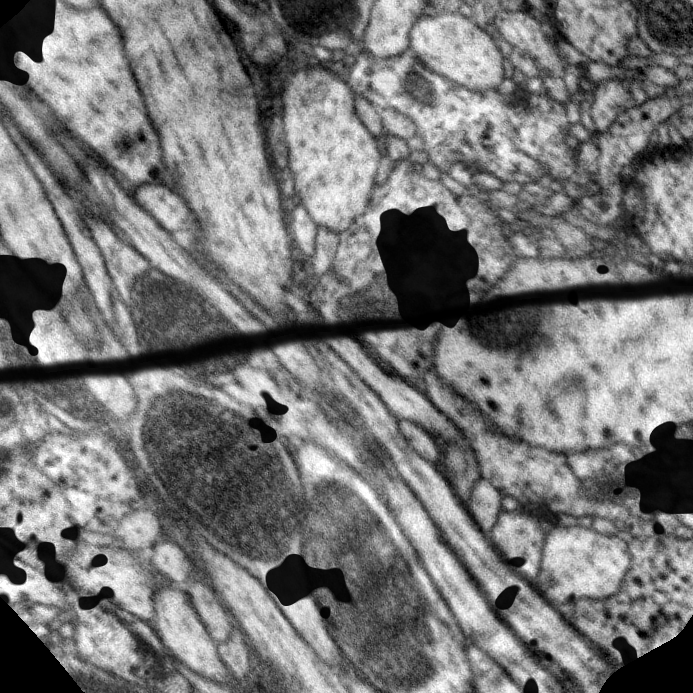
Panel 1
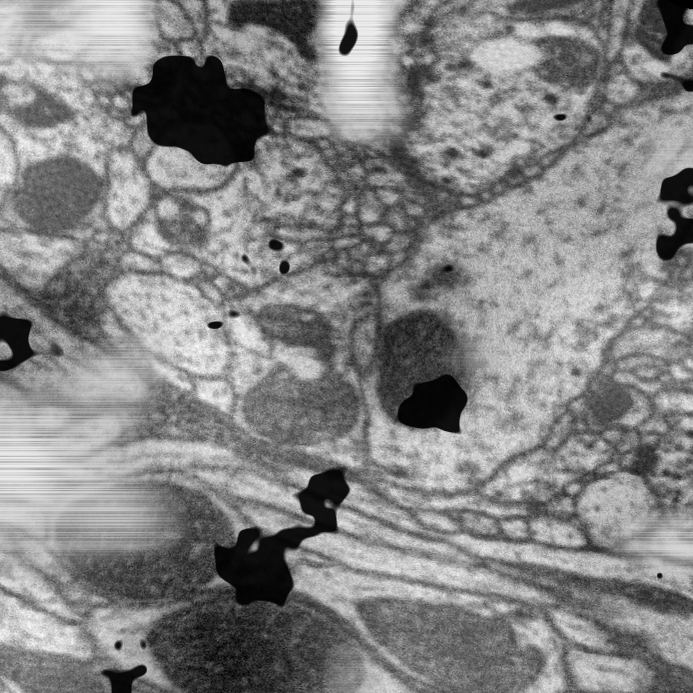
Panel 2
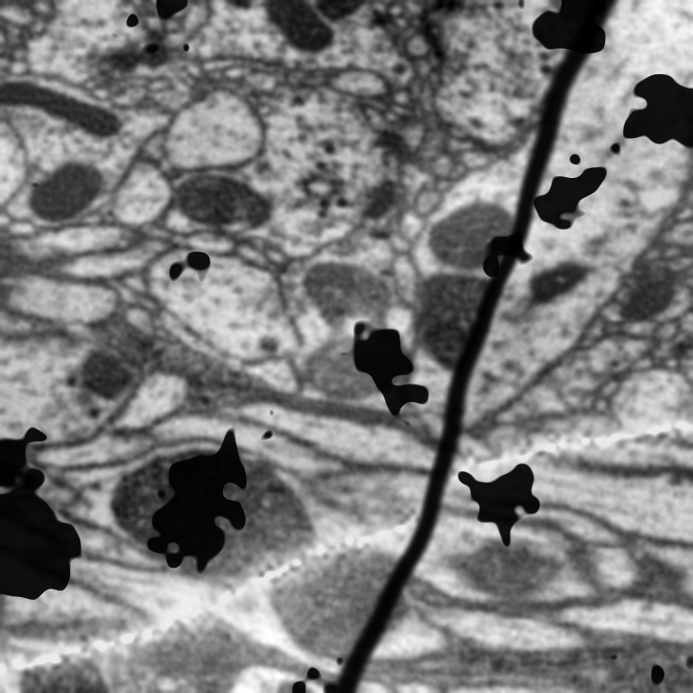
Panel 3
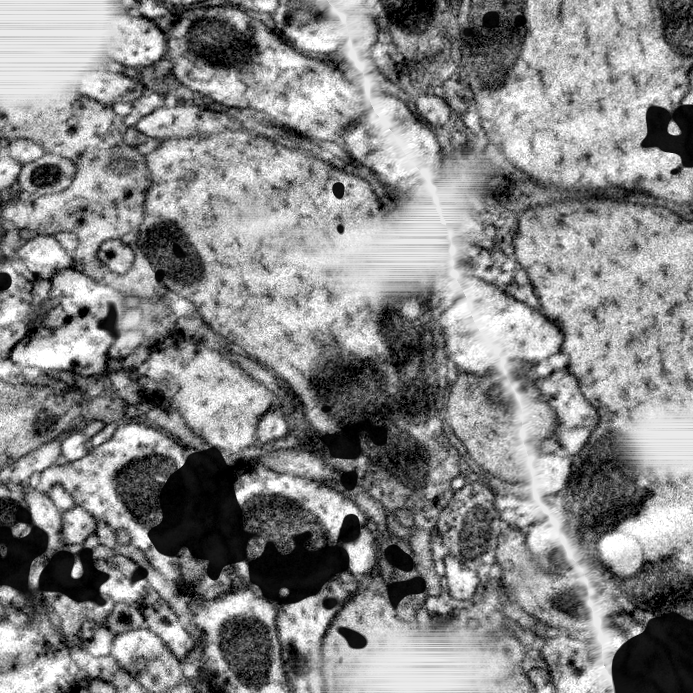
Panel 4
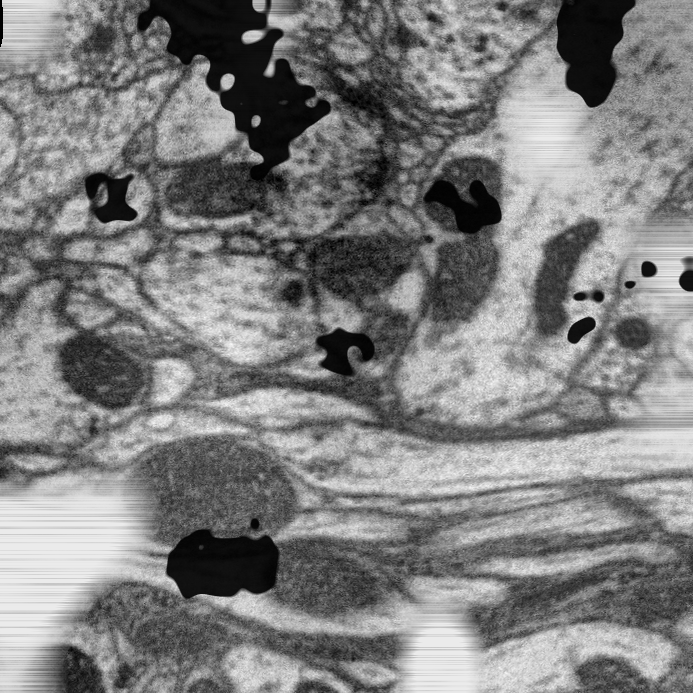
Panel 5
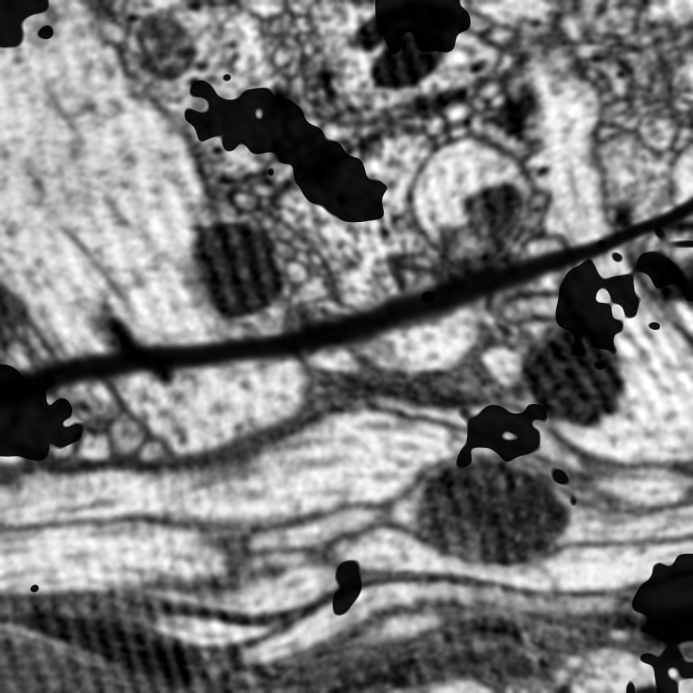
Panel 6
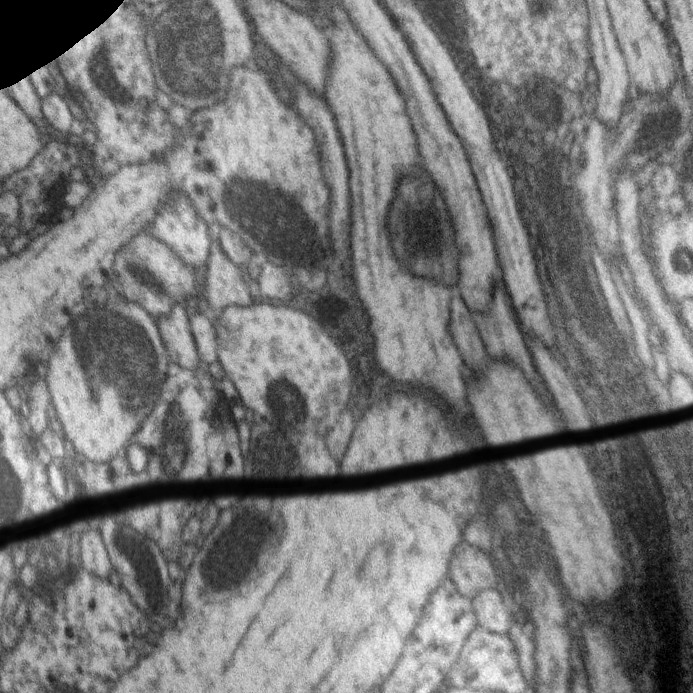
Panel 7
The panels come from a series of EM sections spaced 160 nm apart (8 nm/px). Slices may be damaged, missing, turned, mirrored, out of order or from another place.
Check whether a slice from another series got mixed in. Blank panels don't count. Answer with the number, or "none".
4

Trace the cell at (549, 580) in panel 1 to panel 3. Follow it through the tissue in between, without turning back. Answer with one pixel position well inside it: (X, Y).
(660, 402)

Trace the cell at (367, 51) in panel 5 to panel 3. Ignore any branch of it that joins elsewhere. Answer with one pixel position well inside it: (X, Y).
(361, 84)

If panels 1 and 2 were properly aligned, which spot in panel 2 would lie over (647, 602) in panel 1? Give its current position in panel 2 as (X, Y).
(673, 508)

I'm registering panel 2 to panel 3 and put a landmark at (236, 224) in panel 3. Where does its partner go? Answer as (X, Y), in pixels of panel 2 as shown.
(204, 257)

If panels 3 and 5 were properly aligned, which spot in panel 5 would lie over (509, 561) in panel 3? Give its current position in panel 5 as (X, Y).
(543, 528)

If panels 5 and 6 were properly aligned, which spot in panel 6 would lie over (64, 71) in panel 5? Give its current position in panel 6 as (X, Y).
(658, 111)

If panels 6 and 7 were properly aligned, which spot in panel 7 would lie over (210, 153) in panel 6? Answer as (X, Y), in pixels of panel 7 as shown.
(133, 634)

